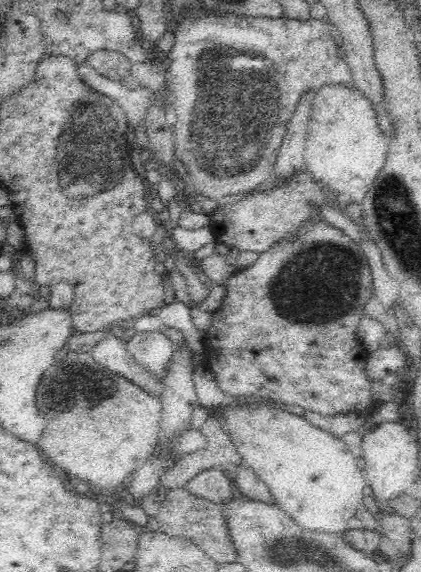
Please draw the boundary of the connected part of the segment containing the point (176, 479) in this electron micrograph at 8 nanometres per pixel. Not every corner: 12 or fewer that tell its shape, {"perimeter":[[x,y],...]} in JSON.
{"perimeter":[[216,416],[200,431],[203,449],[185,454],[162,473],[161,491],[183,488],[200,471],[241,463]]}

